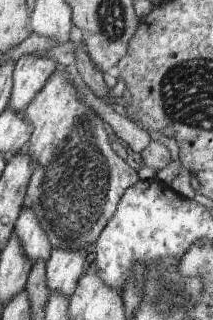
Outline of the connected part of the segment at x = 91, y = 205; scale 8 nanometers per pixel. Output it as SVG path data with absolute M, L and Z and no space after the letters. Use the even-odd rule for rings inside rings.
M57 67L48 83L41 87L40 93L23 111L27 122L33 125L33 133L25 148L39 165L29 180L24 207L29 207L37 213L37 219L49 235L51 245L57 249L91 250L103 233L104 227L108 225L109 219L116 213L125 191L139 181L137 171L133 171L111 149L100 116L87 103L81 101L81 95L77 93L79 82L80 78L72 67Z

